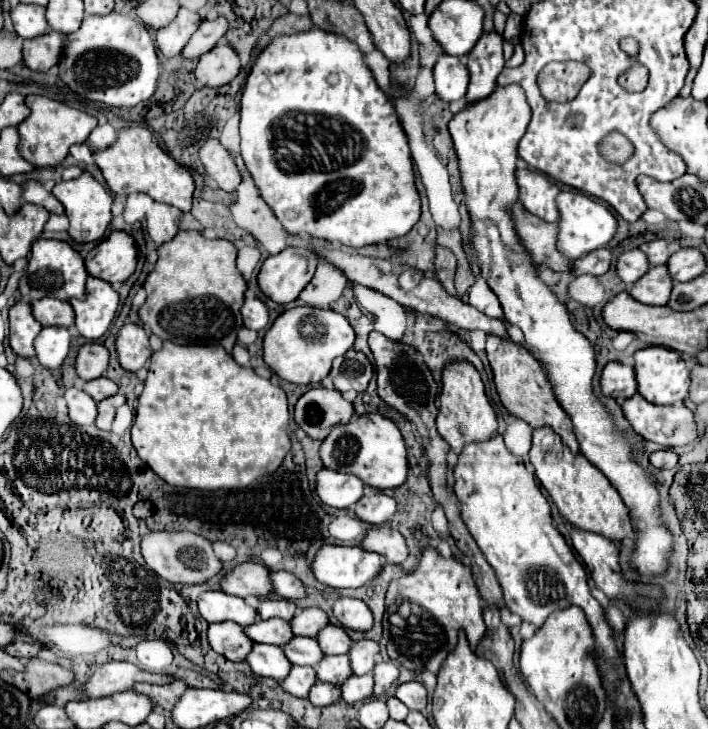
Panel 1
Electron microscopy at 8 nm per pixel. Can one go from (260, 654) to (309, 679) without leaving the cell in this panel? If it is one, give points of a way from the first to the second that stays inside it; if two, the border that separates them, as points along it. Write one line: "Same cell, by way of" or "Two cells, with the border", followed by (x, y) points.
Two cells, with the border (277, 681), (284, 679), (288, 675), (288, 672), (291, 670), (292, 665)

